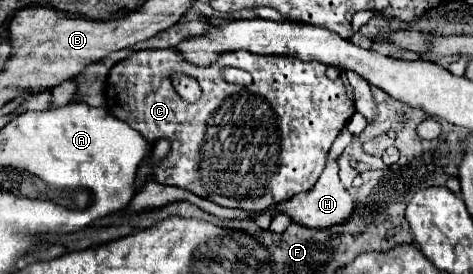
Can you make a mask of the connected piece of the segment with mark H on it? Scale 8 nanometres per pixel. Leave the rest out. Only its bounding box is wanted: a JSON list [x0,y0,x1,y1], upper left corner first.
[275,161,357,229]

